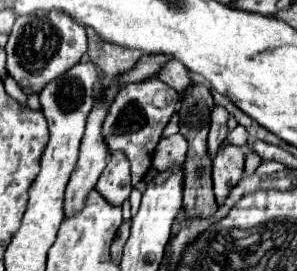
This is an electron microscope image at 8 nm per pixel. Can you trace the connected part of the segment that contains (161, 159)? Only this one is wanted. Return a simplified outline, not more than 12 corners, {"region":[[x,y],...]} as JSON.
{"region":[[180,133],[160,139],[152,165],[158,173],[182,165],[186,141]]}

